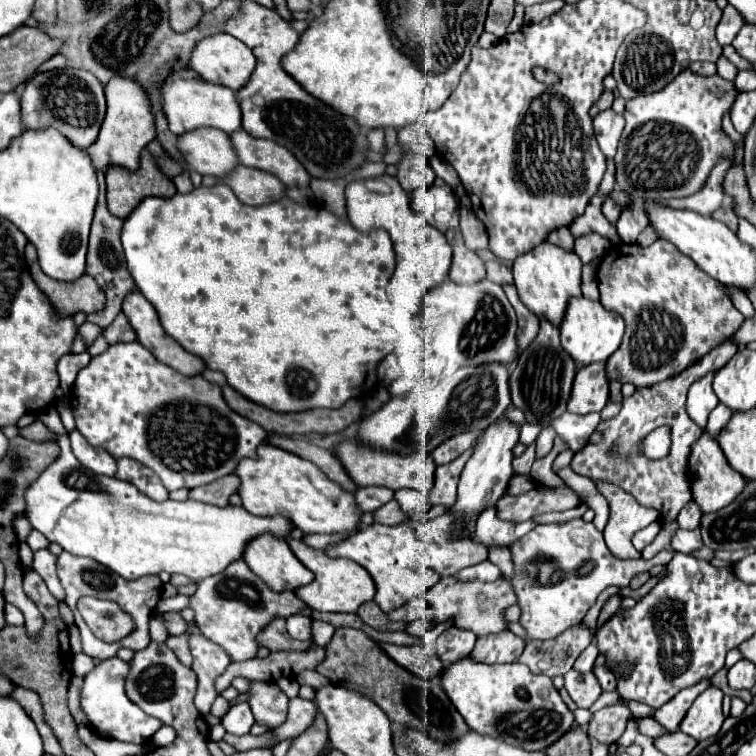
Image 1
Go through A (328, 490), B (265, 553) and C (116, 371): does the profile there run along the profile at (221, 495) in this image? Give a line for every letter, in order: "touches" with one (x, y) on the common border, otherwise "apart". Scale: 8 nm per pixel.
A: touches (240, 480)
B: apart
C: touches (212, 481)

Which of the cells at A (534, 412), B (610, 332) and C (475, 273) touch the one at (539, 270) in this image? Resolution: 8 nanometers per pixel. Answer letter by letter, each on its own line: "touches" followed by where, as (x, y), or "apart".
A: touches (548, 320)
B: touches (566, 308)
C: apart

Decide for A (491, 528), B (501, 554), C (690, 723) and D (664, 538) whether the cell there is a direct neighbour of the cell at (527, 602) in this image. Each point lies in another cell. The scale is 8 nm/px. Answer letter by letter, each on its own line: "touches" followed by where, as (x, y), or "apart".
A: touches (523, 535)
B: touches (511, 562)
C: apart
D: touches (646, 559)

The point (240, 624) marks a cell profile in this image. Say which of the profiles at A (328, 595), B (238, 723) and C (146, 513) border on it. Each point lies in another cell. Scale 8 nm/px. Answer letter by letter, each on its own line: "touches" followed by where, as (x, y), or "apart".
A: touches (298, 598)
B: apart
C: touches (220, 571)

